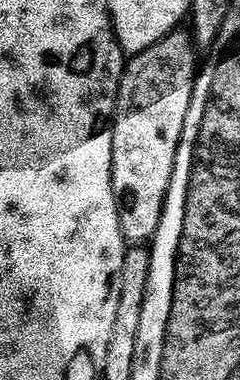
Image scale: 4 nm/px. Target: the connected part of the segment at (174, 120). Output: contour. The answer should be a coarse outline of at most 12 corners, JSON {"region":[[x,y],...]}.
{"region":[[171,32],[126,61],[113,130],[124,239],[152,241],[197,77]]}

